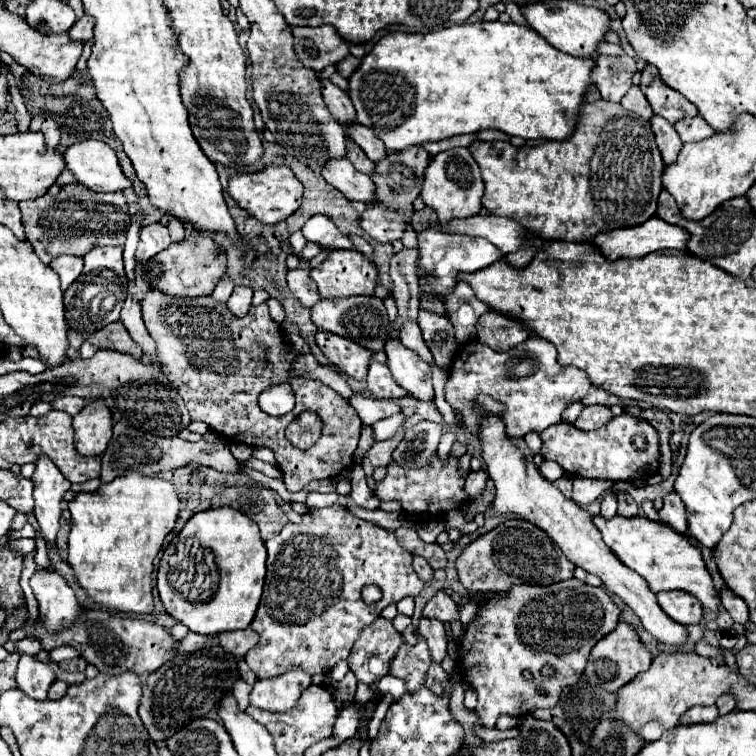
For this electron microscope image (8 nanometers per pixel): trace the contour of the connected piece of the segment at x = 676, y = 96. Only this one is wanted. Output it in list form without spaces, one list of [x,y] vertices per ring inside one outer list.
[[[647,64],[641,74],[641,90],[647,96],[651,108],[655,114],[667,118],[671,124],[687,118],[687,116],[699,116],[697,106],[683,98],[677,90],[671,90],[669,86],[663,86],[663,80],[659,78],[659,72]]]

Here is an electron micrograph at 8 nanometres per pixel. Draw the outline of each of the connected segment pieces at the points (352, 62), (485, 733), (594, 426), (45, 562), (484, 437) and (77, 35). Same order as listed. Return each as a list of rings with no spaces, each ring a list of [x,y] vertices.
[[[349,54],[347,58],[343,58],[343,62],[337,62],[337,64],[335,64],[335,68],[343,74],[343,78],[349,78],[349,76],[351,76],[351,72],[353,72],[359,64],[361,64],[361,60]]]
[[[519,724],[515,726],[515,728],[512,728],[511,730],[501,731],[497,728],[482,728],[477,729],[475,731],[475,734],[482,740],[485,740],[485,742],[497,742],[499,740],[508,739],[508,738],[515,738],[517,734],[519,734]]]
[[[585,406],[579,418],[575,420],[575,426],[579,430],[599,430],[613,418],[611,410],[607,406]]]
[[[39,532],[35,536],[35,542],[37,542],[37,548],[35,548],[35,564],[37,564],[37,568],[51,566],[51,560],[47,558],[47,552],[45,552],[45,540],[43,540],[43,536]]]
[[[479,396],[477,400],[485,410],[485,416],[481,418],[481,444],[489,478],[495,482],[497,490],[493,500],[495,512],[515,512],[519,518],[525,518],[541,530],[545,530],[575,566],[599,576],[603,580],[603,586],[617,594],[641,618],[641,624],[653,638],[667,644],[669,648],[681,650],[689,638],[687,628],[671,620],[659,606],[657,594],[651,594],[651,590],[647,590],[647,582],[643,582],[643,578],[639,578],[639,574],[635,574],[633,570],[627,570],[627,566],[623,566],[619,558],[615,558],[615,554],[607,550],[597,526],[593,526],[591,522],[591,514],[577,506],[573,500],[567,500],[549,480],[541,476],[537,466],[529,462],[525,454],[505,436],[505,424],[499,420],[503,406],[489,396]]]
[[[83,16],[83,18],[79,18],[79,20],[71,26],[71,30],[69,30],[67,34],[69,34],[71,40],[87,42],[89,38],[93,38],[93,26],[95,26],[93,18],[91,18],[91,16]]]

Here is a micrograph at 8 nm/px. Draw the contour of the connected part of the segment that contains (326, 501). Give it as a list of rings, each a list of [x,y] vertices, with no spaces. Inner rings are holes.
[[[309,492],[307,494],[307,508],[325,508],[325,506],[333,506],[339,502],[339,494],[321,494],[321,492]]]

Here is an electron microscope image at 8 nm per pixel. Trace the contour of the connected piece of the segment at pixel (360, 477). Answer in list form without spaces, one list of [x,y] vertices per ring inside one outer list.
[[[359,464],[353,466],[353,476],[351,476],[351,494],[347,496],[351,498],[357,506],[365,508],[365,510],[377,510],[381,500],[375,498],[375,494],[367,488],[367,480],[363,474],[363,468]]]

